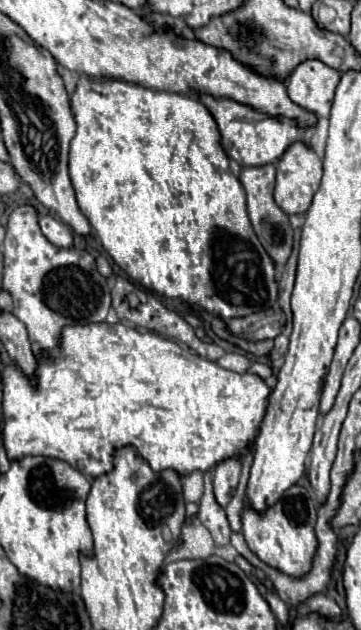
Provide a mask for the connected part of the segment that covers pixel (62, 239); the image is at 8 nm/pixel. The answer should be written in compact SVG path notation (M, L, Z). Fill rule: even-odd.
M42 216L40 218L40 228L44 232L44 236L54 244L54 246L60 246L60 248L70 248L72 246L72 230L60 222L58 218L54 216Z

